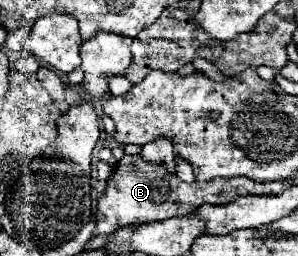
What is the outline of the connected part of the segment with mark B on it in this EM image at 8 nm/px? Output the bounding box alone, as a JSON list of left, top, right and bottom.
[93,155,269,235]

